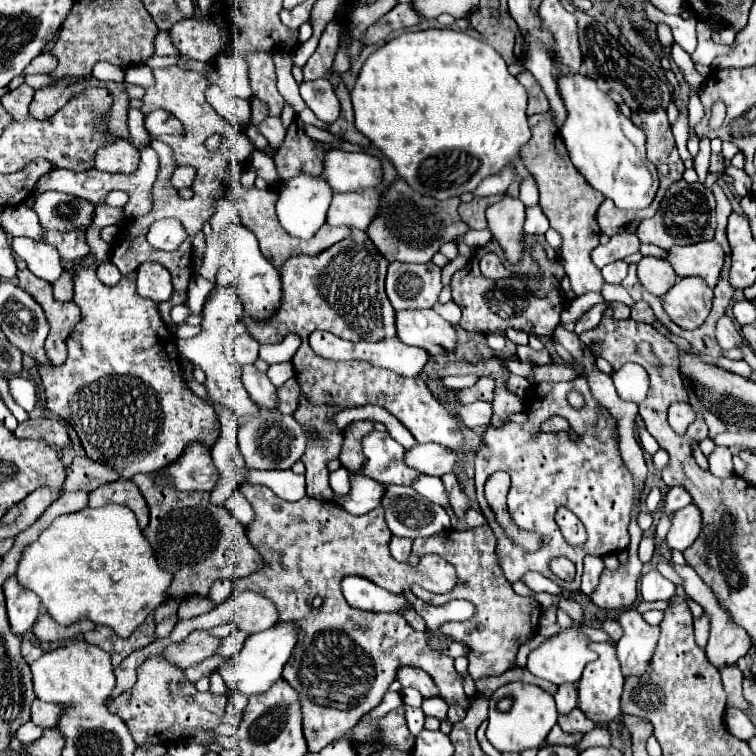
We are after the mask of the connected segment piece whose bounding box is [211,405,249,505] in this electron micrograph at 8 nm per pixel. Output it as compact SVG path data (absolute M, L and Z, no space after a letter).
M213 405L217 419L221 421L221 435L211 449L213 463L219 471L219 485L211 491L211 501L215 505L225 505L229 495L243 483L247 483L247 465L237 447L237 419L227 407Z

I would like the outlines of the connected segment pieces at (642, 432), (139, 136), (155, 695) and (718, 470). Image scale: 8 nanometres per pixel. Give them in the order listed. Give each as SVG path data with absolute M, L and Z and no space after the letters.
M639 427L639 439L641 439L641 447L643 447L643 451L647 451L649 455L657 453L659 445L657 445L657 441L647 433L647 429L645 429L645 427Z
M133 115L131 117L131 121L129 121L129 133L131 133L131 143L135 145L135 147L139 147L139 145L143 145L143 143L135 143L135 141L147 141L147 133L143 131L143 115Z
M149 657L137 669L137 681L131 689L121 693L109 703L111 711L117 713L131 729L137 745L145 743L173 743L185 739L195 727L215 729L227 707L227 695L213 695L211 691L199 693L193 683L183 677L181 669L175 669L163 657Z
M715 447L715 451L707 457L709 461L709 473L715 477L731 477L733 475L733 463L731 463L731 451L729 447Z

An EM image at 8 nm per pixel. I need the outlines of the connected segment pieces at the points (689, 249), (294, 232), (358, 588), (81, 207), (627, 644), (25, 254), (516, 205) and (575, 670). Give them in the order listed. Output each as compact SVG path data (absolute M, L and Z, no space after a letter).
M715 241L671 247L667 261L673 265L677 277L701 277L713 289L723 267L723 249Z
M297 175L289 181L283 183L279 191L279 201L277 201L277 219L281 227L297 239L311 239L319 227L325 223L325 215L331 203L333 191L331 187L321 179L321 177L309 177L309 175Z
M345 577L343 583L343 597L351 607L363 611L395 611L397 609L397 595L377 587L375 583L363 577Z
M47 191L35 199L33 211L37 213L43 229L57 229L61 233L67 233L75 229L87 231L95 215L95 205L75 195Z
M625 609L617 615L619 625L623 627L623 637L617 641L617 659L625 677L643 675L653 657L659 627L651 627L635 609Z
M15 237L11 241L11 247L13 247L13 253L27 263L27 269L33 275L37 275L49 283L55 283L59 279L59 275L63 273L59 253L47 243L27 239L27 237Z
M503 197L495 205L487 209L489 229L493 239L497 239L511 263L519 261L523 245L523 219L525 219L525 205L519 199Z
M579 625L551 637L529 653L527 669L545 681L561 685L565 681L577 683L585 665L595 661L595 653L579 633Z

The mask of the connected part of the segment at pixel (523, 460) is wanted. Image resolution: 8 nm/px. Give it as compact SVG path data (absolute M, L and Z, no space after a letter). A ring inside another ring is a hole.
M579 375L575 381L571 383L549 383L549 393L545 395L537 395L535 389L531 387L527 391L527 397L525 397L525 415L527 415L527 421L517 425L517 423L507 423L503 427L493 427L489 425L485 435L483 435L483 441L481 441L481 447L477 451L477 457L475 457L475 487L477 487L477 501L481 505L481 511L483 515L487 517L487 523L489 527L493 529L495 537L497 537L497 559L499 559L499 565L503 569L503 575L507 577L509 583L515 583L519 581L527 571L537 571L549 579L555 579L555 575L549 571L549 561L555 559L555 557L567 557L571 559L575 565L577 565L577 575L571 583L567 583L569 591L579 591L579 585L581 585L581 563L583 563L583 557L585 555L599 555L599 557L605 557L605 555L611 555L611 553L619 553L623 549L627 549L629 545L629 521L631 521L631 511L639 505L641 501L641 495L633 483L633 473L627 469L627 465L623 463L621 459L621 453L619 453L619 441L617 441L617 421L611 417L611 413L591 395L591 389L589 389L589 383L587 383L587 375ZM571 389L577 389L583 393L585 397L585 407L583 409L573 409L569 403L567 403L567 393ZM551 415L561 415L569 421L571 425L571 431L575 431L579 435L579 441L573 441L569 437L569 433L541 433L539 425L551 417ZM495 471L505 471L511 475L511 489L509 489L509 495L507 495L507 507L509 507L509 513L513 517L513 521L517 523L517 527L525 529L525 531L535 531L543 537L543 547L535 553L527 553L527 551L517 551L515 545L511 545L511 541L505 537L505 533L501 531L501 527L495 523L495 517L491 513L491 507L489 503L485 501L485 495L483 495L483 485L487 481L487 477ZM559 505L565 505L567 509L571 509L579 519L581 523L585 525L587 529L587 547L571 547L565 543L561 531L559 531L559 525L555 523L553 515L557 511Z

